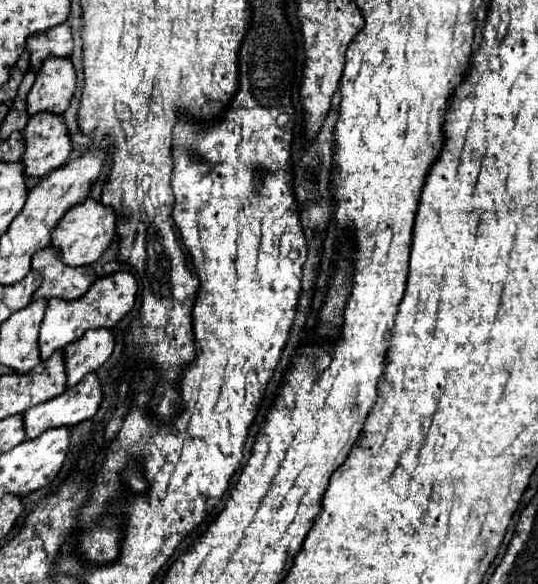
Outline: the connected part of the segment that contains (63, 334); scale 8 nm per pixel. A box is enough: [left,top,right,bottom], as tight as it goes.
[39,271,137,361]

